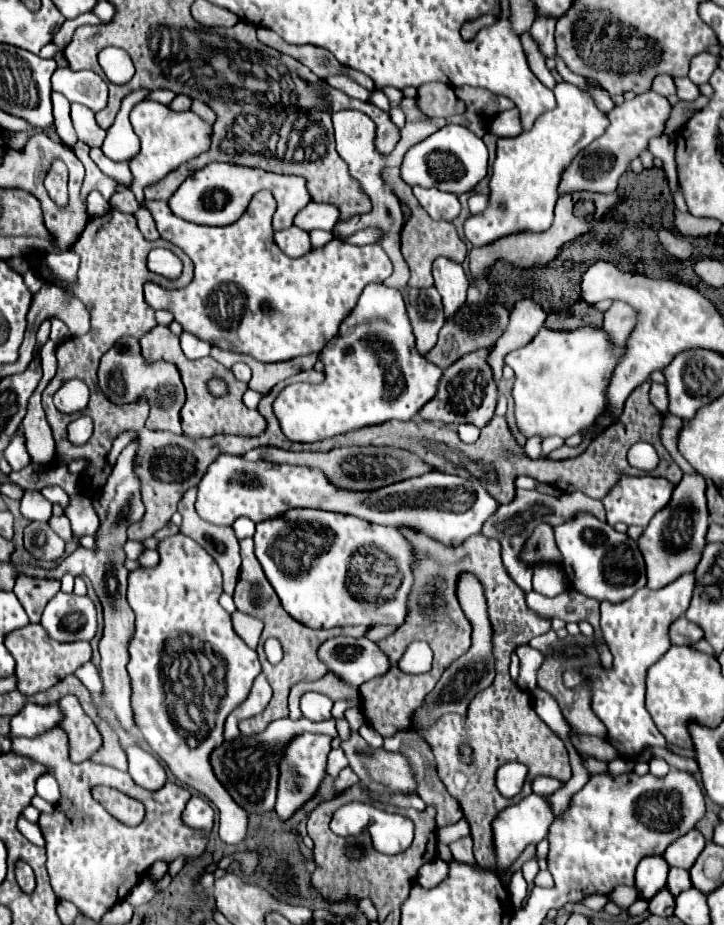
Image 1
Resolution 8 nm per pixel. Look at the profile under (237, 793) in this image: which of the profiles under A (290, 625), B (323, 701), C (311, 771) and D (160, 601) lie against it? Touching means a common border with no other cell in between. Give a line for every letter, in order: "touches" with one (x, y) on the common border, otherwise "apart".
A: touches (266, 727)
B: touches (317, 721)
C: touches (282, 755)
D: touches (221, 782)

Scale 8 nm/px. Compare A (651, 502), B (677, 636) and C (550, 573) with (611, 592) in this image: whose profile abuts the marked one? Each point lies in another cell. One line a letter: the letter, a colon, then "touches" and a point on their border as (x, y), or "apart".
A: touches (617, 523)
B: apart
C: touches (565, 575)

